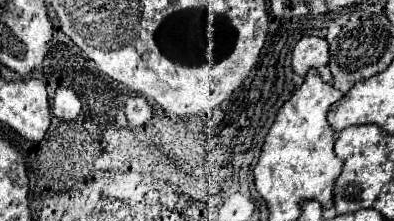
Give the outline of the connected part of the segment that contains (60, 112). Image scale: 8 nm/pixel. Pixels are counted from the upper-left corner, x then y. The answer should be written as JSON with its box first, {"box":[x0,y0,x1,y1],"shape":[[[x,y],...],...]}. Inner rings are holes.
{"box":[53,88,81,122],"shape":[[[59,88],[53,98],[53,114],[59,120],[71,122],[79,116],[79,112],[81,112],[81,100],[77,98],[77,94],[69,88]]]}

